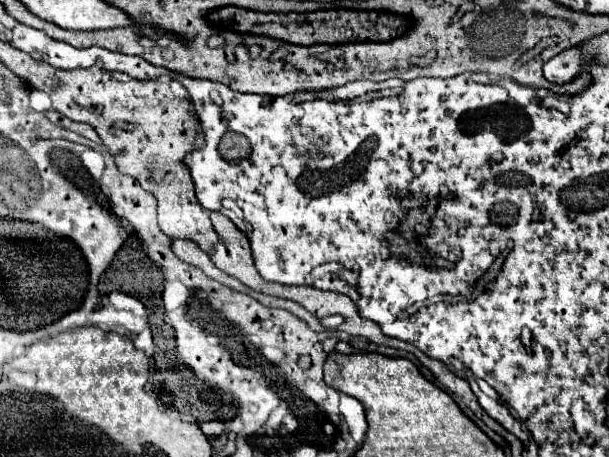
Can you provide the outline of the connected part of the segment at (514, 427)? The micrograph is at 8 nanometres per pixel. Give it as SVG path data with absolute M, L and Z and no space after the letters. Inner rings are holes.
M465 376L472 391L476 395L479 404L485 410L485 412L500 425L502 425L508 432L514 434L520 440L527 440L529 438L526 432L523 432L518 420L514 419L511 415L507 405L500 401L493 400L486 396L479 388L475 378L473 376Z

